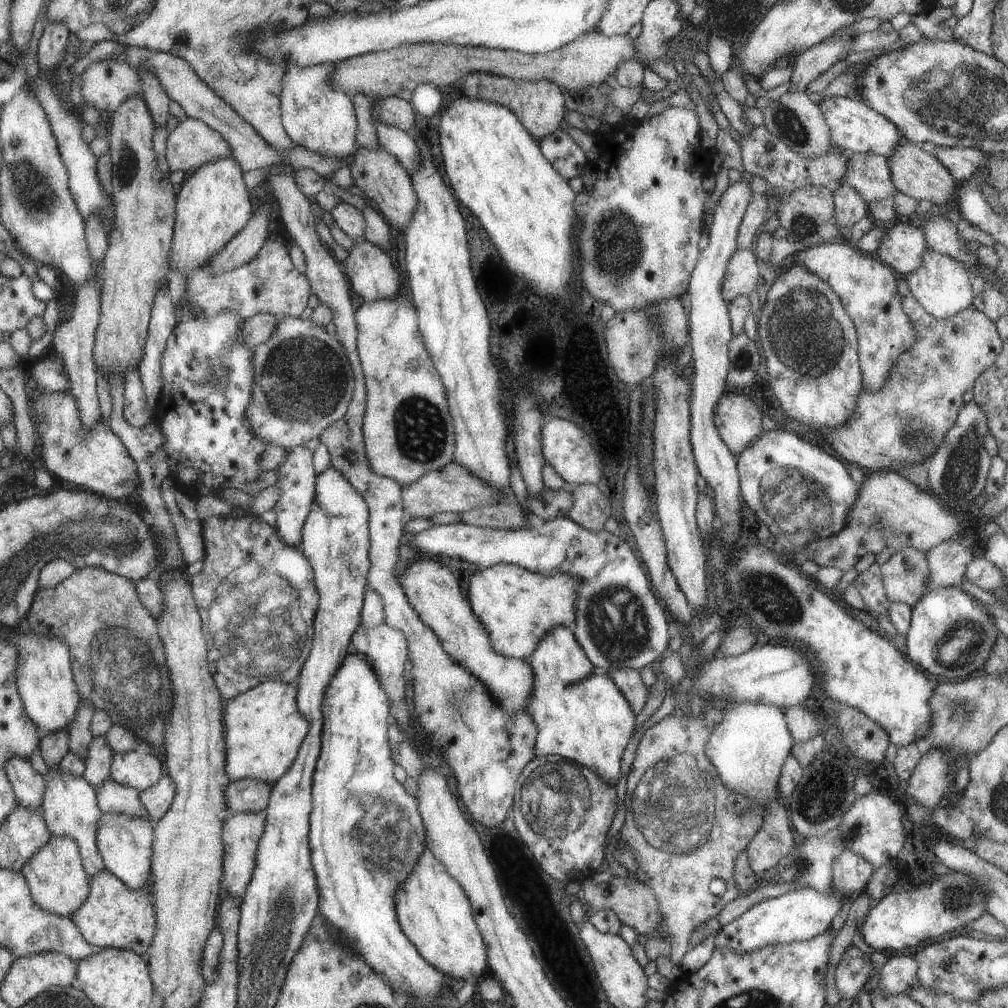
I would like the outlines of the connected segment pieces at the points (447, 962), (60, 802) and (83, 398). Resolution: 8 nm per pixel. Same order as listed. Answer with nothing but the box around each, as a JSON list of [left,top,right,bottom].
[[396,848,488,982],[43,764,106,878],[53,283,102,427]]

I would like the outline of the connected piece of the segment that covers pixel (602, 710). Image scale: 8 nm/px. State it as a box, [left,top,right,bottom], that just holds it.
[527,627,635,787]

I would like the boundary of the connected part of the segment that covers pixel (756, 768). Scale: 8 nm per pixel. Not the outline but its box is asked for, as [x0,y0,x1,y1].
[706,703,792,808]

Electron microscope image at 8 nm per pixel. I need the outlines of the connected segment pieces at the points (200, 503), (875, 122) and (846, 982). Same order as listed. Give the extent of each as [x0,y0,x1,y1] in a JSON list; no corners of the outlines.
[[154,311,266,521],[818,96,904,160],[835,945,870,1000]]

